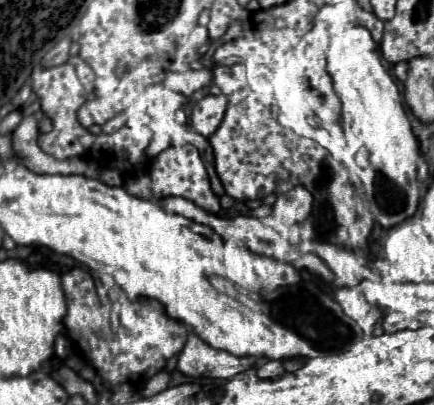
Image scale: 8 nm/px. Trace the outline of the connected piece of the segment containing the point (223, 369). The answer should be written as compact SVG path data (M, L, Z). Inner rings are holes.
M191 332L187 338L187 344L179 354L177 368L179 372L191 378L201 378L201 376L231 378L235 374L245 372L251 364L253 364L253 358L237 358L229 352L215 350Z

